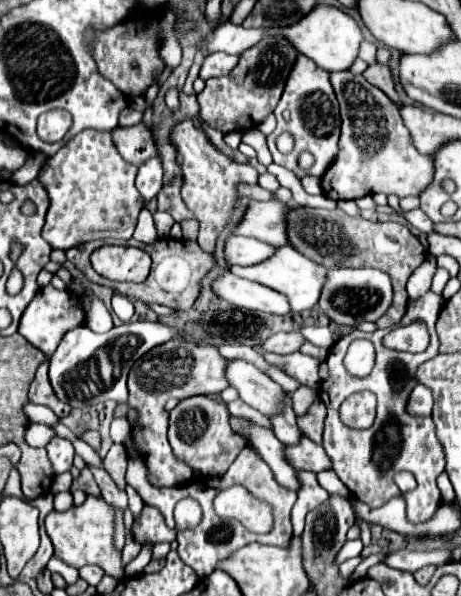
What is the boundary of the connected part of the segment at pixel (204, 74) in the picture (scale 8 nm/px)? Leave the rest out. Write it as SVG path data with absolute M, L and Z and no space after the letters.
M207 55L201 65L199 77L203 81L207 81L211 77L223 77L237 65L237 61L239 61L237 55Z

